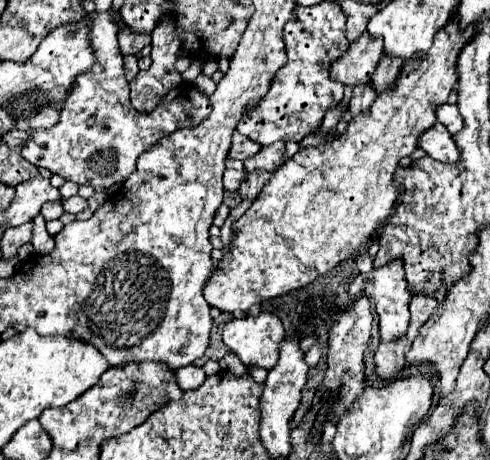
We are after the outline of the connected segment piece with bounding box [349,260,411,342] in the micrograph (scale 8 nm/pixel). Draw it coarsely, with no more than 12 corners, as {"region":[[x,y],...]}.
{"region":[[403,260],[359,274],[349,296],[369,296],[381,340],[405,336],[411,292]]}

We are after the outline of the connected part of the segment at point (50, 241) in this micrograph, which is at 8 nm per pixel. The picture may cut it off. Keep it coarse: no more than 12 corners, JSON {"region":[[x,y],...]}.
{"region":[[39,214],[31,244],[35,252],[49,254],[55,238],[45,230],[45,218]]}

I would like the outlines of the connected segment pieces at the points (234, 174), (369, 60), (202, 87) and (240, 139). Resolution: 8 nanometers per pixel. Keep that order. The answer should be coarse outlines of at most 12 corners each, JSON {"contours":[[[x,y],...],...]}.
{"contours":[[[225,170],[223,186],[237,192],[243,172]],[[363,32],[331,64],[333,80],[351,86],[371,82],[381,40]],[[197,76],[195,86],[201,94],[211,96],[215,90],[213,78]],[[231,136],[229,158],[245,160],[259,152],[259,144],[241,136]]]}

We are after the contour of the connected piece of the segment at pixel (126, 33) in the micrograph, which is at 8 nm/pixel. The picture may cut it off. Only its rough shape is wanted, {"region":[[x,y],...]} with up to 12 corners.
{"region":[[121,26],[121,54],[139,54],[151,44],[151,36],[141,36],[131,28]]}

